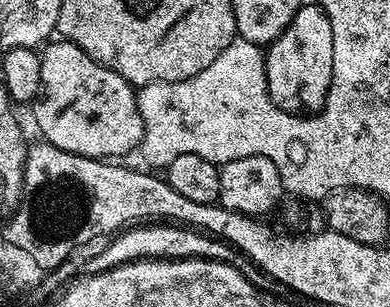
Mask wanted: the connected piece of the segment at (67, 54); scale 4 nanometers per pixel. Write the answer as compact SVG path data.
M63 38L57 41L57 44L49 43L40 57L42 91L35 107L37 106L36 124L44 135L41 137L58 150L85 156L91 160L111 161L113 158L124 158L120 156L126 155L127 152L135 153L144 136L144 123L138 110L133 85L127 84L118 74L114 74L114 70L95 64L81 48L74 46L70 41Z

